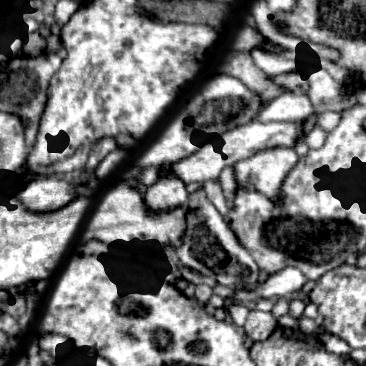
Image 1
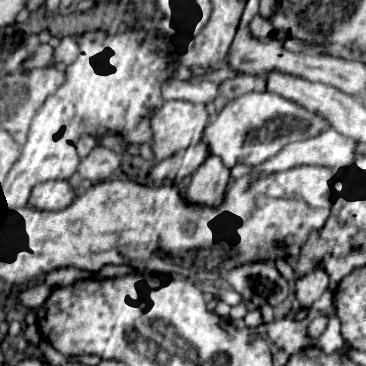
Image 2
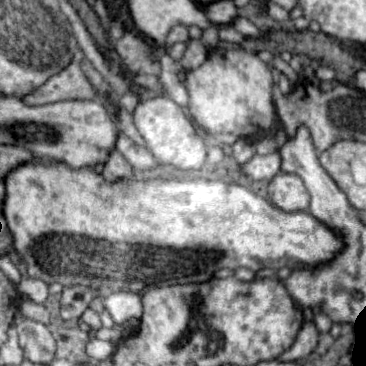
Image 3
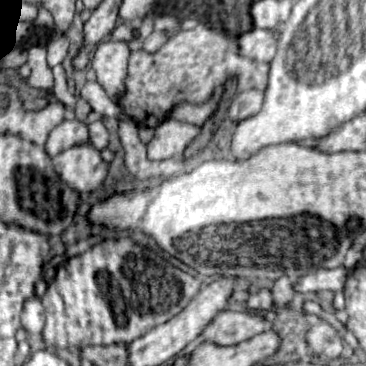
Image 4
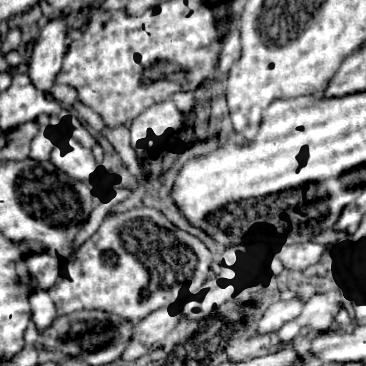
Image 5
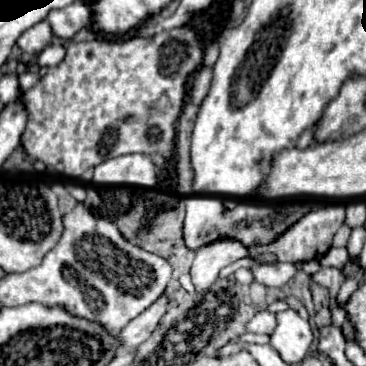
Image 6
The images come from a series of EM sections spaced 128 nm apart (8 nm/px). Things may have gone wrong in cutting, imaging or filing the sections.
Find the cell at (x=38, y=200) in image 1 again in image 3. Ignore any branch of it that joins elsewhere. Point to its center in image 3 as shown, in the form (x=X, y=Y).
(x=285, y=191)

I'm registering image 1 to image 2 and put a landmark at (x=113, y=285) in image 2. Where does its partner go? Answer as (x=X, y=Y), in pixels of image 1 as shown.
(x=80, y=261)

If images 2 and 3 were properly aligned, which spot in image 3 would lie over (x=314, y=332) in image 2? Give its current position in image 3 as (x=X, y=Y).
(x=31, y=336)

